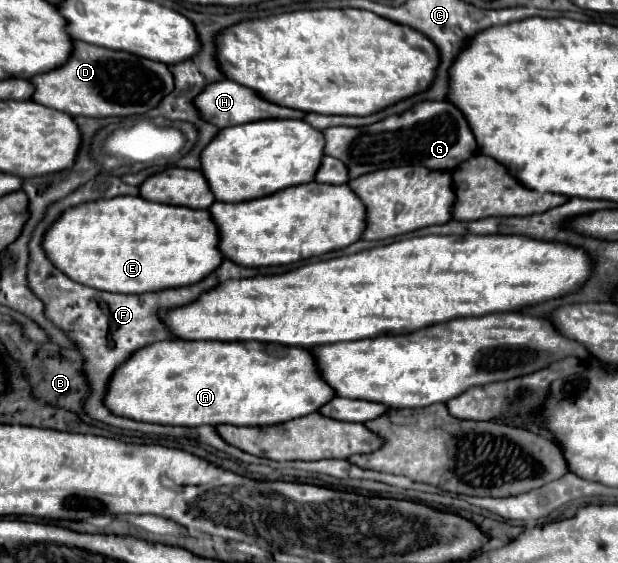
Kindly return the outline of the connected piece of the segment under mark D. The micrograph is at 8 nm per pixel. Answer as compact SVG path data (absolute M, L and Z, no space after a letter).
M74 42L70 58L62 66L54 68L54 72L56 74L36 74L30 78L30 84L34 86L32 100L70 116L106 118L146 114L174 88L174 80L166 64L86 42Z

